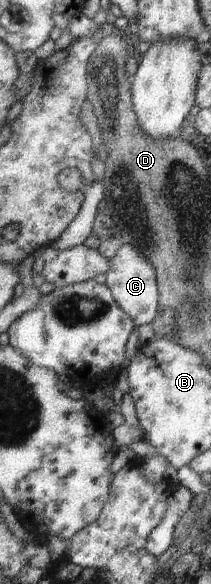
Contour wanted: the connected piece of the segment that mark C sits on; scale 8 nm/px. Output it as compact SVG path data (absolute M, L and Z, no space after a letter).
M126 241L110 259L111 270L108 270L104 284L111 289L111 294L118 301L119 306L131 316L137 327L152 324L158 314L160 300L155 266L145 253L133 243Z

